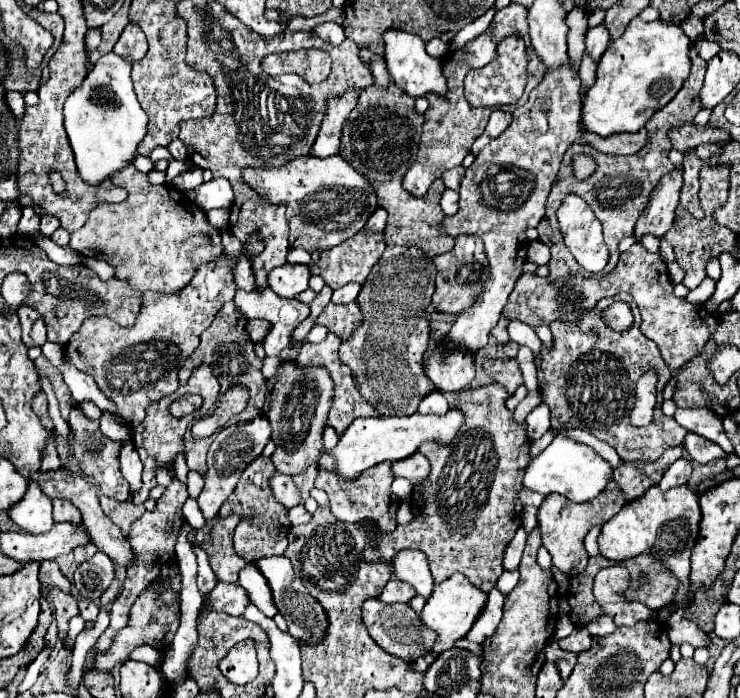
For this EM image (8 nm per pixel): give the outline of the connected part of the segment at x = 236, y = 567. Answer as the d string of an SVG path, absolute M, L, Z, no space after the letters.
M230 515L226 519L214 517L204 523L202 529L196 531L200 547L206 551L210 566L218 581L238 581L238 571L244 569L244 559L234 551L234 529L240 517Z

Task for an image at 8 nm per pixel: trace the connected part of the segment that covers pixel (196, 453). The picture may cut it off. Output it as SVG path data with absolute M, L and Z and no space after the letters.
M190 437L184 439L184 455L186 455L186 463L188 463L188 469L190 471L198 471L200 475L206 473L206 453L208 453L208 447L210 447L210 439L204 439L204 441L198 441L194 443Z

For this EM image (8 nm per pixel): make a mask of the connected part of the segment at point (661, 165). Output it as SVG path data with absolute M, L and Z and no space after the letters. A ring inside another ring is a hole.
M696 49L690 51L690 59L692 59L692 69L690 69L690 77L686 79L684 87L678 91L678 95L666 105L662 107L658 113L654 113L654 117L650 117L650 121L646 123L646 131L648 131L648 143L634 155L626 155L626 157L618 157L618 155L602 155L598 151L594 151L590 145L570 145L570 149L564 153L564 159L562 159L562 165L560 165L558 171L558 177L556 177L556 183L552 187L552 193L548 197L548 203L546 203L546 215L542 217L542 221L538 223L536 231L538 231L538 241L542 241L544 245L550 247L550 275L548 275L548 281L555 281L562 277L562 272L570 269L570 273L580 273L584 277L600 278L607 275L616 267L618 263L618 243L622 237L628 237L634 233L634 225L642 213L642 209L648 205L648 197L652 193L652 189L658 185L658 181L662 179L662 175L670 173L674 169L674 165L670 163L668 159L668 153L670 153L670 139L668 139L668 131L674 129L674 127L680 127L680 125L686 125L694 119L694 115L700 111L700 101L698 101L698 93L704 85L704 73L706 73L706 61L702 61L696 53ZM574 153L586 153L586 155L592 155L596 157L598 161L598 169L596 173L586 179L586 181L576 181L572 177L572 155ZM566 195L578 195L582 197L590 207L592 211L596 213L596 217L600 219L602 227L604 227L604 241L606 241L606 247L610 251L610 259L608 259L608 265L604 267L604 270L598 274L586 273L586 271L576 262L572 254L567 249L562 233L560 233L560 225L556 221L556 209L558 205L564 201Z

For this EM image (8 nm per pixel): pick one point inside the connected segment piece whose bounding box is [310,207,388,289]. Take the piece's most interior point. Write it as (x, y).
(352, 260)

